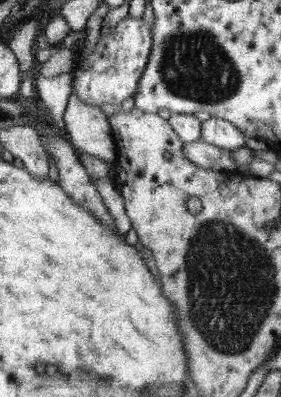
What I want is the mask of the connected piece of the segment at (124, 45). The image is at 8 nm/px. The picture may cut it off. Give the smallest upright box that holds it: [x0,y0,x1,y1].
[71,19,151,109]

